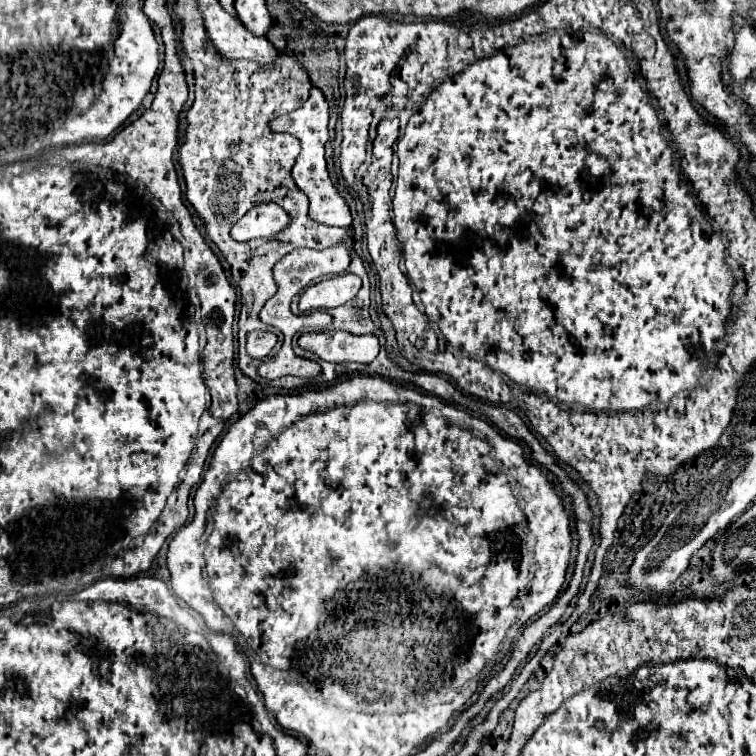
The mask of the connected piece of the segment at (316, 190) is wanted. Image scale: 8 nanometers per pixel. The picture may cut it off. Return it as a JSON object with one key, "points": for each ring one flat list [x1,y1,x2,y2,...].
{"points":[[312,87,310,99,296,111,288,115,280,115,278,119,270,121,270,131,274,133,292,133,302,141,302,153,298,155,294,169,292,169,292,179,298,185,300,191,306,193,306,197,338,197,328,169,326,169,326,159,324,159,324,143,328,141,328,101,324,93,318,87]]}

